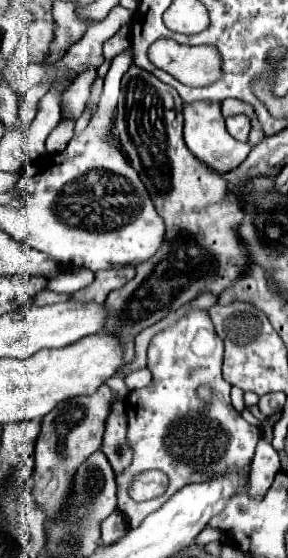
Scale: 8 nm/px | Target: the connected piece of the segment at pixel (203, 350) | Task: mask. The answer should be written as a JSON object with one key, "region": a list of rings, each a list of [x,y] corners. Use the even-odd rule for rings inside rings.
{"region":[[[193,310],[181,318],[175,326],[159,332],[147,352],[147,368],[153,374],[149,386],[129,392],[125,400],[125,412],[129,420],[129,442],[135,448],[135,460],[117,478],[119,510],[125,514],[131,528],[139,526],[143,518],[159,510],[171,494],[181,490],[185,484],[203,482],[207,478],[219,476],[227,466],[249,464],[251,454],[247,454],[247,440],[259,440],[261,432],[251,426],[241,414],[231,406],[229,390],[231,384],[221,378],[223,364],[223,340],[215,334],[211,320],[205,310]],[[201,384],[213,388],[211,406],[203,406],[195,390]],[[147,470],[161,470],[169,476],[169,486],[165,494],[155,500],[135,502],[129,498],[129,482]]]}

